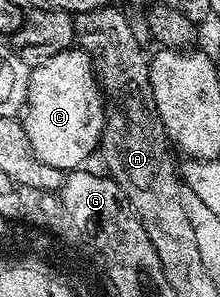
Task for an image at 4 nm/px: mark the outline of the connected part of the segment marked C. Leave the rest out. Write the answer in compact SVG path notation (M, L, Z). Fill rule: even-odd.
M69 48L31 69L20 122L31 151L47 167L72 171L98 152L105 126L105 98L97 84L93 60L84 49Z

